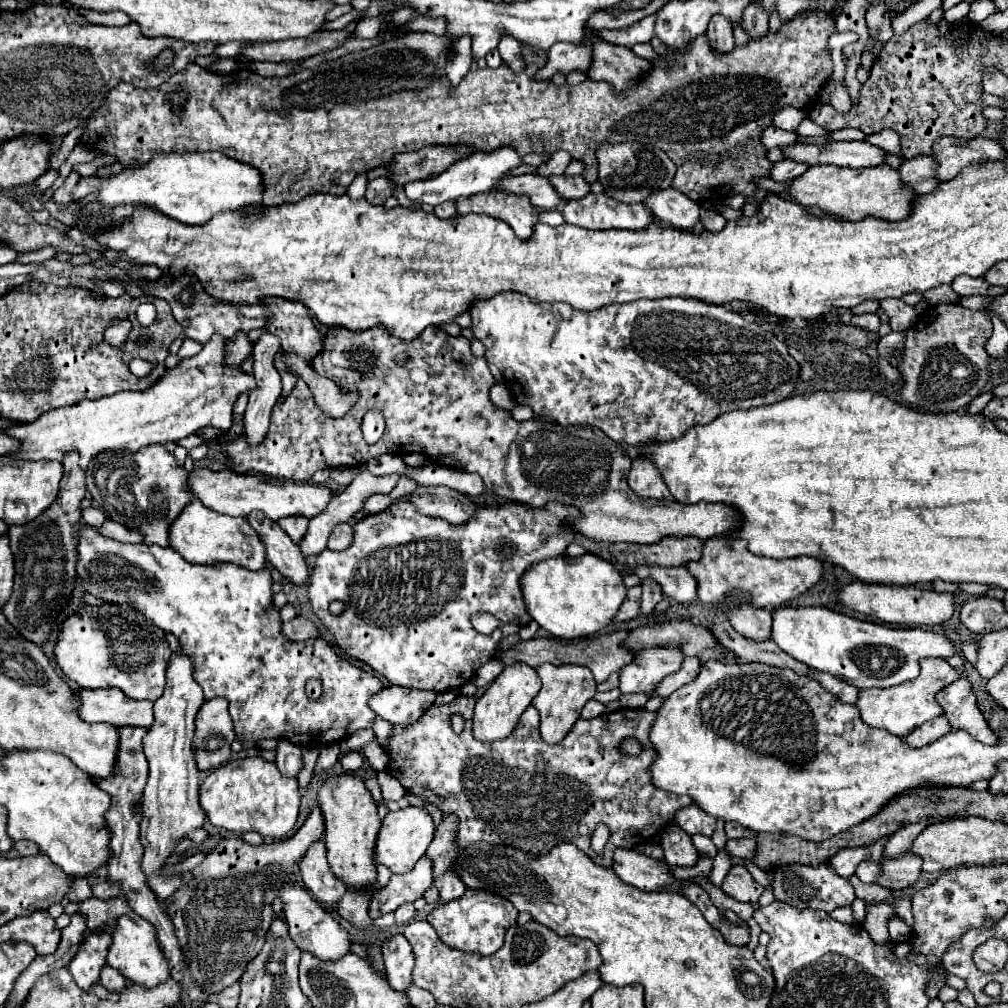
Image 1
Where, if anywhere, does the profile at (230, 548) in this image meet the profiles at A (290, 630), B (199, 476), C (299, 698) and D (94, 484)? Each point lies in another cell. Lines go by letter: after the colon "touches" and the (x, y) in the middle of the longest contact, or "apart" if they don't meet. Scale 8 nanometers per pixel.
A: apart
B: touches (217, 511)
C: touches (212, 564)
D: touches (173, 521)

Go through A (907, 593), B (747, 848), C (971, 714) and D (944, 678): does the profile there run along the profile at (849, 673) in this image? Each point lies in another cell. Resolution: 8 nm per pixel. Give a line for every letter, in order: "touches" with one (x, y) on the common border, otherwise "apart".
A: touches (905, 626)
B: apart
C: apart
D: touches (906, 681)

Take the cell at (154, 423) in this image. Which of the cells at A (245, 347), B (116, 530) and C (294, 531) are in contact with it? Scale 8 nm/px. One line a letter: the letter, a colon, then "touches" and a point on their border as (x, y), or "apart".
A: touches (224, 357)
B: apart
C: apart

